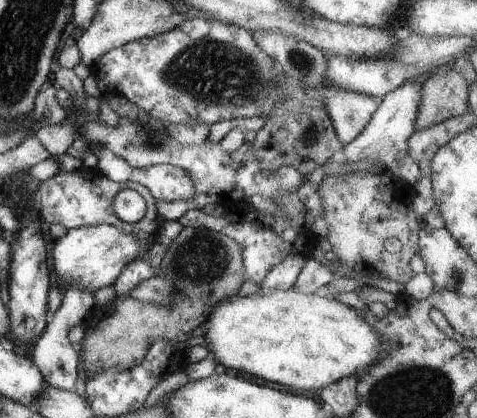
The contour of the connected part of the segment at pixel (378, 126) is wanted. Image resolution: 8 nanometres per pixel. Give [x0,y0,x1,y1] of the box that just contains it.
[343,79,423,187]

